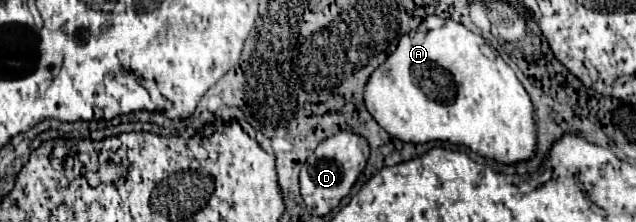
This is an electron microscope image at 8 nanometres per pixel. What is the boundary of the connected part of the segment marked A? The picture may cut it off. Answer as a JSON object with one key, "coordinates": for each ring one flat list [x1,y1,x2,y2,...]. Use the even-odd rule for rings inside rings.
{"coordinates":[[428,16,416,30,402,36,396,50,370,76,364,88,364,102,374,120,390,136,402,142,424,144,430,140,442,140,462,144,480,156,494,158,504,164,528,160,536,150,532,102,514,70,482,36,476,36,466,26,450,18]]}

